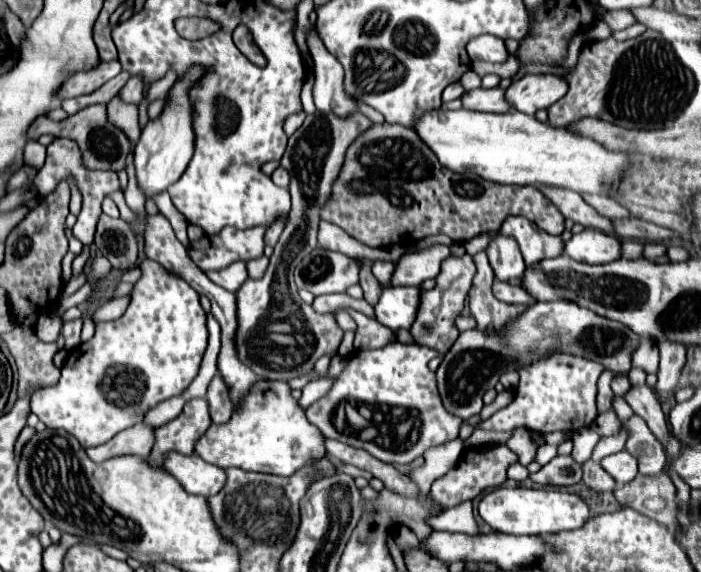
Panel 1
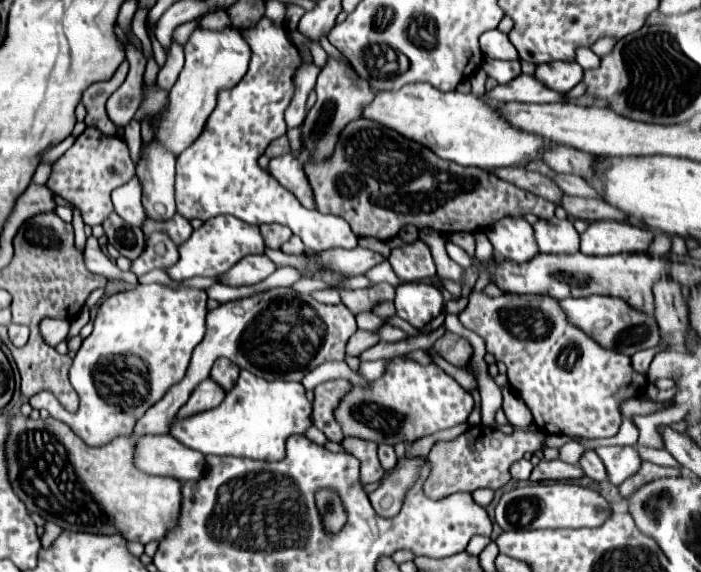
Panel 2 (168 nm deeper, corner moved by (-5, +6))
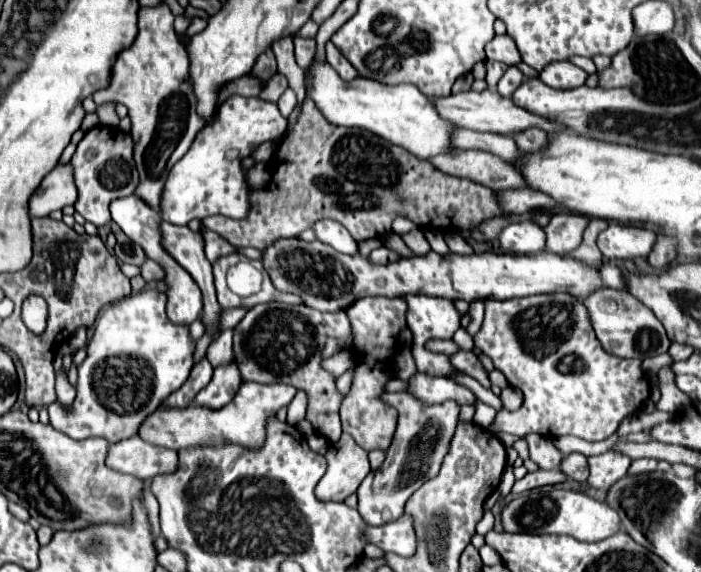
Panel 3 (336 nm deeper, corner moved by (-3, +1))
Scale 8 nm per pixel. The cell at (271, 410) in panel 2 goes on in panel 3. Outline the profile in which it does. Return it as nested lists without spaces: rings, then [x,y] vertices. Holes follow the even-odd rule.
[[[243,383],[235,399],[229,405],[221,407],[219,411],[209,411],[207,407],[201,407],[201,405],[189,405],[189,407],[177,407],[177,409],[163,405],[155,409],[155,413],[151,413],[147,421],[139,425],[137,435],[149,445],[167,447],[173,451],[195,447],[195,445],[219,445],[225,441],[249,445],[249,449],[259,449],[259,445],[263,445],[267,417],[271,413],[277,413],[283,405],[289,405],[295,393],[297,393],[295,387],[283,385],[283,383],[271,383],[271,385]]]

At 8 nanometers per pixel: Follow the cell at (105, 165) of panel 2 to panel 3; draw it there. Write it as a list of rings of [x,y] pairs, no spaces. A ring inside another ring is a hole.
[[[97,125],[85,133],[77,151],[71,159],[75,169],[75,185],[79,189],[79,197],[75,201],[75,211],[81,213],[87,221],[99,225],[107,225],[111,221],[109,203],[111,199],[129,197],[135,193],[139,185],[139,173],[133,161],[133,139],[129,133],[119,127]]]

